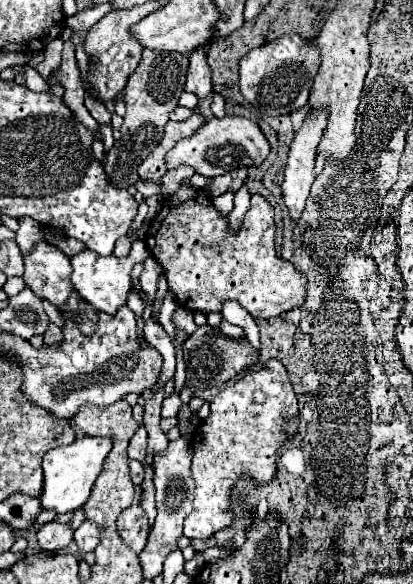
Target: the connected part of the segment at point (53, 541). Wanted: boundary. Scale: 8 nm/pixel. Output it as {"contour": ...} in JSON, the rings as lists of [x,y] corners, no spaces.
{"contour":[[[46,523],[42,525],[38,531],[36,531],[36,539],[38,539],[38,545],[46,551],[60,551],[64,549],[66,545],[70,545],[72,541],[72,527],[70,525],[62,525],[62,523]]]}

